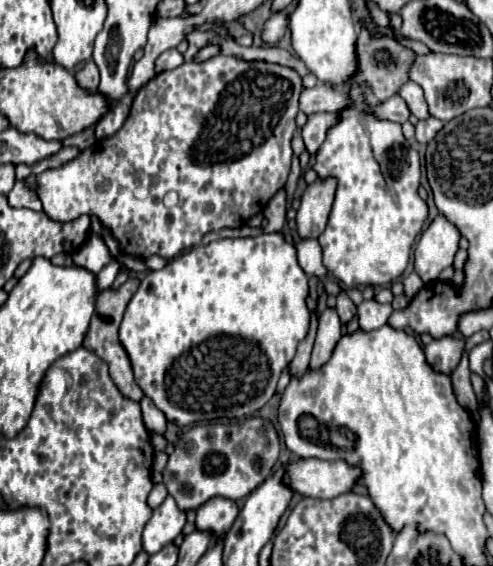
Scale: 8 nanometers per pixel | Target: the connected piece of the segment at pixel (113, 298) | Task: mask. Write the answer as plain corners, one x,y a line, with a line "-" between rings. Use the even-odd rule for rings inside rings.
130,277
124,285
120,285
118,289
106,289
106,291
100,291
96,295
96,309
94,309
94,315
90,319
90,327
86,331
86,337
82,341
82,347
86,347
88,351
96,353
100,359
104,359
110,367
110,375
112,375
112,381
118,385
118,389
122,391
122,395
126,395
128,399
132,401
140,401
142,399
142,389
138,387
138,383
134,381
134,373
132,373
132,363
128,359
128,353
124,351
120,339
118,339
118,327
120,327
120,321
122,321
122,315
124,315
124,309
128,305
128,301
132,299
132,295
136,293
140,281
136,277

